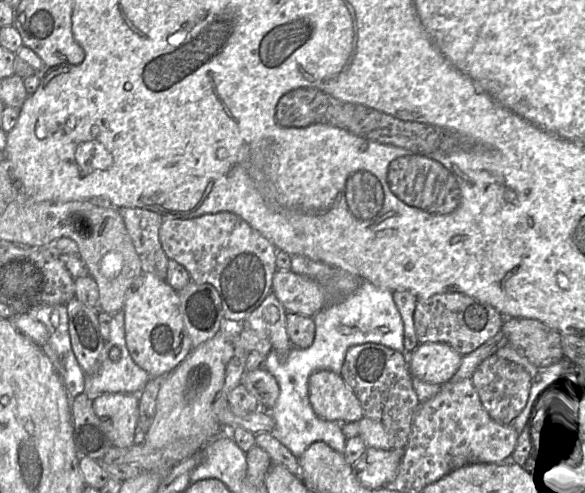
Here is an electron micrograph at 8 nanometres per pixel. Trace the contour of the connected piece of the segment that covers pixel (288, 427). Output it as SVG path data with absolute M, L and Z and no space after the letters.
M363 281L353 293L342 298L332 295L331 300L313 316L315 336L310 347L299 349L292 346L284 357L272 349L266 355L266 370L273 375L279 387L278 399L268 411L274 420L272 434L297 458L318 441L342 455L346 448L347 439L342 432L342 423L319 418L310 405L308 378L314 371L326 369L340 375L347 350L360 344L380 344L406 353L403 323L391 291Z

